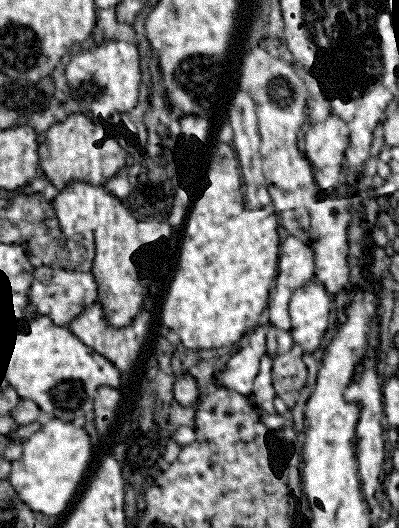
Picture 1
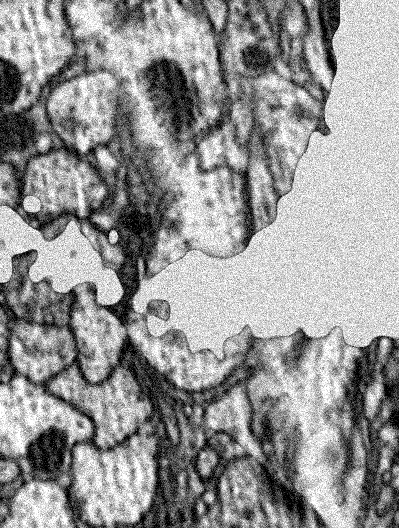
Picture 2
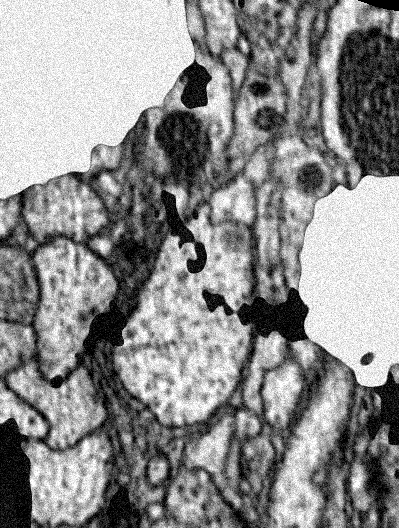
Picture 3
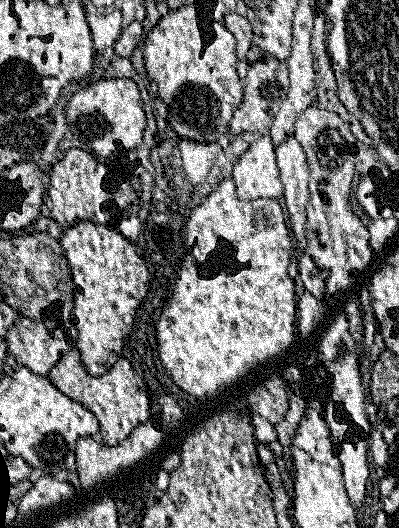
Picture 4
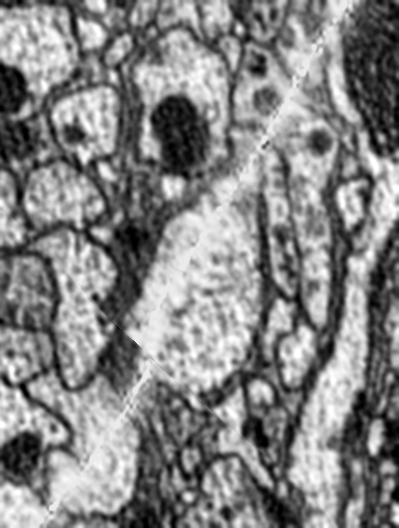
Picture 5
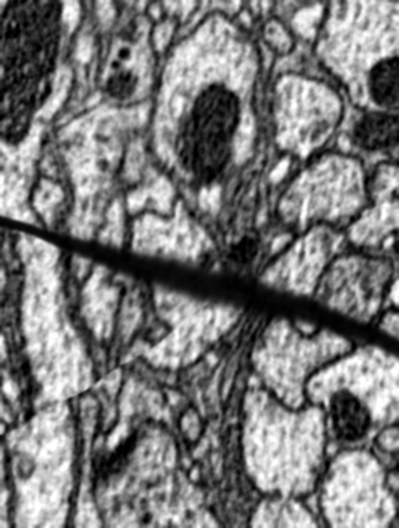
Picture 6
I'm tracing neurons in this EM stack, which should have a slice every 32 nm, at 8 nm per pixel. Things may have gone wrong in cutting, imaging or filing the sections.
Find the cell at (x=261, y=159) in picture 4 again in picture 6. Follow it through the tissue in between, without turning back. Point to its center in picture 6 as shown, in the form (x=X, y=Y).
(x=158, y=193)

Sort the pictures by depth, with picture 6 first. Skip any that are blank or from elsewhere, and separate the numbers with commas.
6, 2, 5, 3, 1, 4

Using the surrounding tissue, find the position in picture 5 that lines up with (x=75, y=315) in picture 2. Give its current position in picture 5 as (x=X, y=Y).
(x=56, y=321)

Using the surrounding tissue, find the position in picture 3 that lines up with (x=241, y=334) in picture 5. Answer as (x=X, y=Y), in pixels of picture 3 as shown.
(x=227, y=366)

